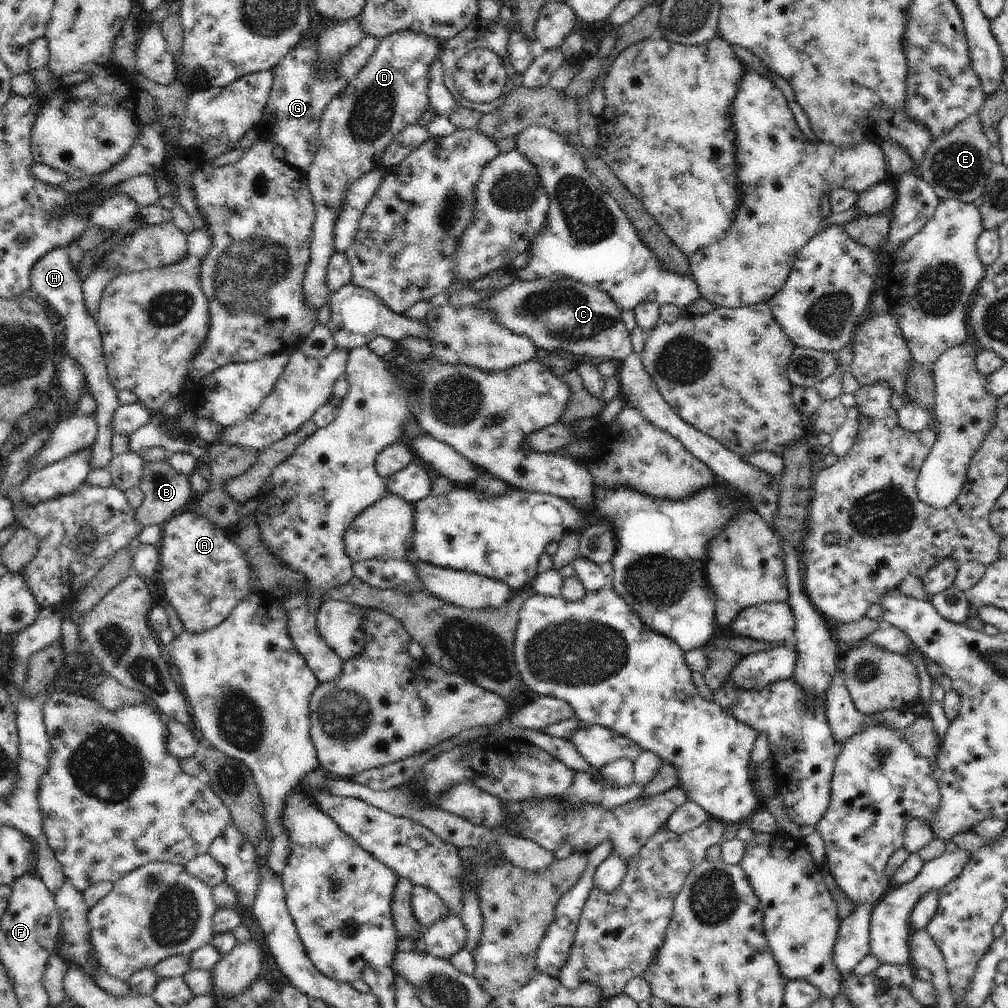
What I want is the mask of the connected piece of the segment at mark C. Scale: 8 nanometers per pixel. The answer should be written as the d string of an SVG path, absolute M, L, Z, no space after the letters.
M574 278L516 280L504 290L476 304L494 312L494 320L514 334L528 336L536 348L546 352L571 352L592 360L622 363L632 355L631 333L622 320L622 310L608 292L582 284Z

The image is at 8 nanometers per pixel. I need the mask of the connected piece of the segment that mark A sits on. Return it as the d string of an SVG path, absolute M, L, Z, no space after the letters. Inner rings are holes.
M193 504L174 514L161 529L162 539L158 544L159 566L167 601L178 614L183 630L198 634L215 628L254 590L256 578L252 566L246 560L246 552L242 552L242 548L230 540L228 531L217 528L209 519L198 515Z

